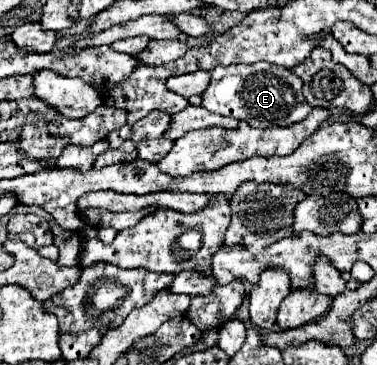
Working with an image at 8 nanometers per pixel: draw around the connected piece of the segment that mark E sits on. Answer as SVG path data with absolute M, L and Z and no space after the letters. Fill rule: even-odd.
M264 61L254 65L216 67L212 71L212 83L202 95L202 105L212 113L248 121L248 125L258 129L288 127L306 119L306 115L312 111L306 99L302 99L302 79L298 79L286 67Z

